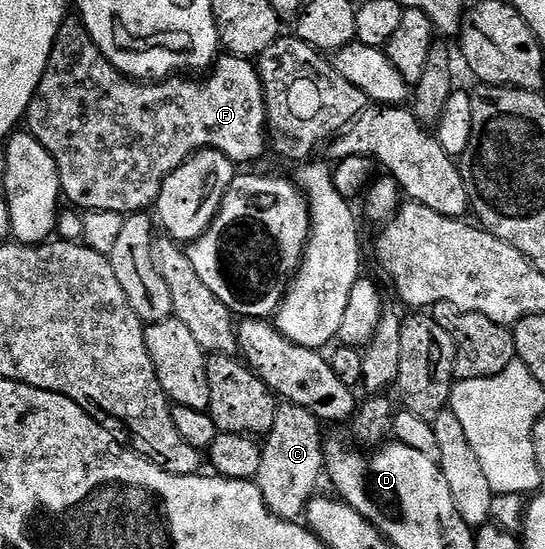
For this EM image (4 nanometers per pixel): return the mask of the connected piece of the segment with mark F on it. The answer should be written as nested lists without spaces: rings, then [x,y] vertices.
[[[69,16],[64,19],[64,23],[58,28],[58,36],[54,40],[54,48],[50,52],[50,60],[46,64],[46,72],[40,81],[40,87],[36,90],[36,96],[30,100],[26,115],[26,130],[40,141],[42,148],[54,156],[58,176],[60,177],[60,192],[65,199],[73,202],[75,209],[80,212],[112,212],[123,216],[139,214],[153,209],[158,200],[158,192],[162,192],[162,184],[170,172],[174,172],[189,156],[196,154],[199,150],[217,150],[222,152],[234,164],[240,162],[256,162],[264,154],[264,149],[268,146],[270,131],[268,129],[268,113],[266,112],[266,100],[264,99],[264,89],[257,63],[251,58],[240,58],[237,54],[225,53],[217,57],[207,71],[205,82],[199,82],[196,76],[173,76],[158,82],[141,82],[135,78],[127,76],[94,44],[90,32],[79,17]]]

